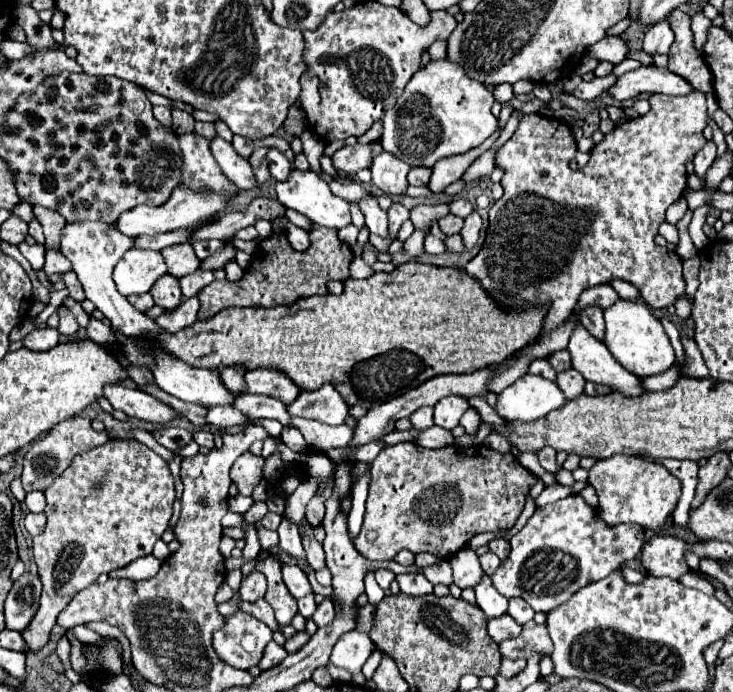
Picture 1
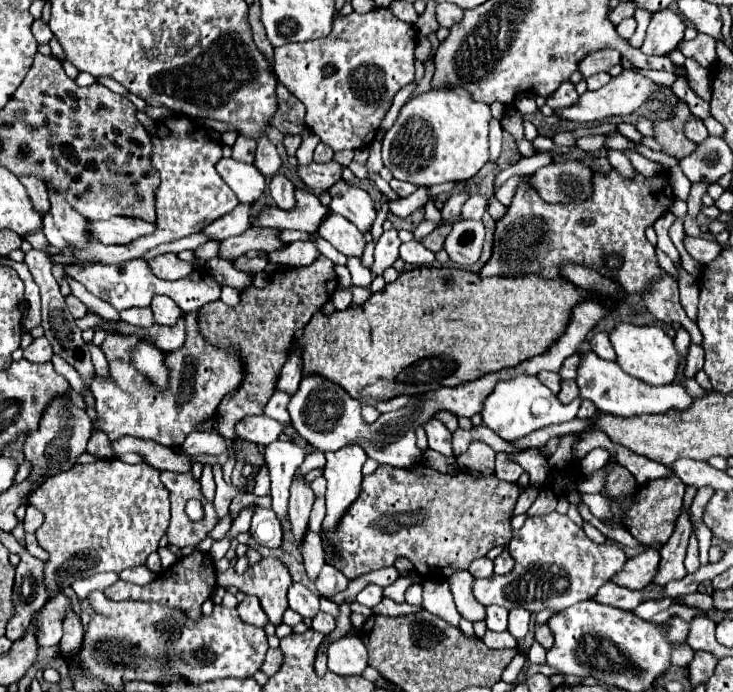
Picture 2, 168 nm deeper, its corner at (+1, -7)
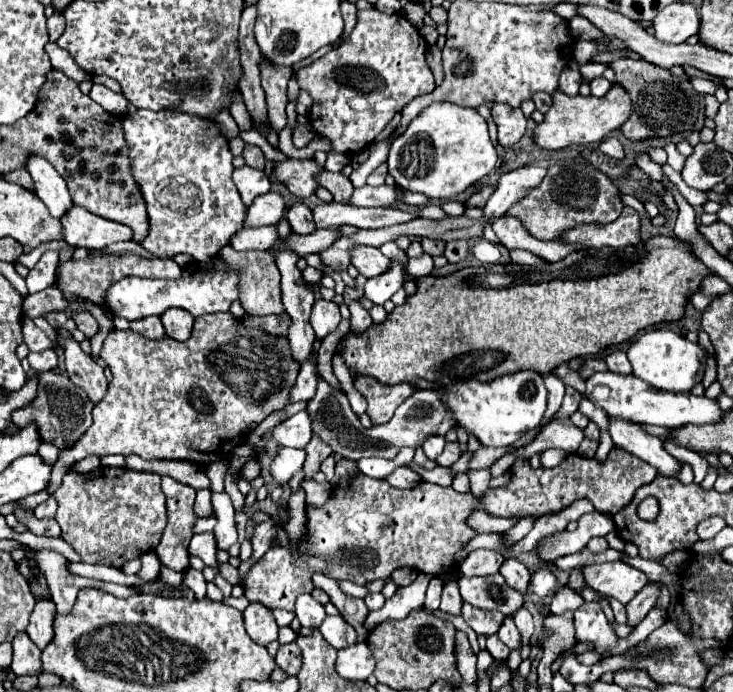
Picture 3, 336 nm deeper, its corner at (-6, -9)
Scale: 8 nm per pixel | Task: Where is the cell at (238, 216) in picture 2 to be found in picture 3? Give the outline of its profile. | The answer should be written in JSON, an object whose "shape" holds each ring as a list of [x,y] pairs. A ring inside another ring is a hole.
{"shape":[[[270,191],[254,199],[248,207],[246,227],[262,227],[262,225],[276,225],[286,211],[286,203],[280,193]]]}

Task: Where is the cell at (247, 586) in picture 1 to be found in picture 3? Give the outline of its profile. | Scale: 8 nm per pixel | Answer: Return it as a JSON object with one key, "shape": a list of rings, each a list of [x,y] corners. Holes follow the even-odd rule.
{"shape":[[[250,603],[244,611],[244,625],[250,639],[262,647],[278,639],[278,625],[272,611],[260,603]]]}

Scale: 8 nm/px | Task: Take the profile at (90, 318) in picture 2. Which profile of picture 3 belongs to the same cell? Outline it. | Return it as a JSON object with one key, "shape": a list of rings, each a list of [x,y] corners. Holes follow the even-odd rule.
{"shape":[[[52,311],[45,314],[44,317],[55,329],[58,327],[65,327],[69,331],[73,331],[77,328],[72,317],[65,311]]]}

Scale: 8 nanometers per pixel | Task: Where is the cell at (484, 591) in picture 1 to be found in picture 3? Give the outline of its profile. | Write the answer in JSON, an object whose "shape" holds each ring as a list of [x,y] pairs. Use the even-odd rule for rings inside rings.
{"shape":[[[510,617],[504,619],[504,625],[500,627],[498,637],[500,637],[500,641],[502,641],[510,651],[514,651],[514,649],[520,647],[520,633],[518,633],[518,629],[516,629],[516,625],[514,625],[514,621],[512,621]]]}

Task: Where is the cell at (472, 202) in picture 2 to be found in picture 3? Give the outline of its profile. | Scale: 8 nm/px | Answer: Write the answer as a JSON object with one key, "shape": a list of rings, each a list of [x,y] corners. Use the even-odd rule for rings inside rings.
{"shape":[[[536,165],[520,167],[516,171],[502,175],[494,195],[488,199],[488,203],[484,207],[484,217],[504,215],[508,211],[508,207],[512,207],[516,201],[524,199],[528,195],[528,191],[532,191],[536,185],[540,185],[540,181],[544,177],[546,177],[546,169],[536,167]]]}

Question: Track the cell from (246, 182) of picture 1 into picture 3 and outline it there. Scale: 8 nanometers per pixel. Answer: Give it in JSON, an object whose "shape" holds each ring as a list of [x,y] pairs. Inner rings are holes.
{"shape":[[[248,165],[234,169],[234,183],[240,191],[240,197],[244,201],[244,205],[250,205],[254,201],[254,197],[264,195],[270,191],[270,179],[264,171],[252,169]]]}

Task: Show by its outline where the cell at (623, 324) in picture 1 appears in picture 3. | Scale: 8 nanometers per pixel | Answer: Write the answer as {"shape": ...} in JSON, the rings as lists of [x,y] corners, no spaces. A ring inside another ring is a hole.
{"shape":[[[652,329],[646,331],[640,339],[636,339],[630,345],[628,359],[632,363],[634,375],[644,379],[652,387],[662,391],[672,391],[672,393],[686,393],[700,383],[704,373],[706,353],[698,343],[690,343],[688,339],[680,337],[670,329]],[[700,361],[702,361],[702,369],[700,369]]]}

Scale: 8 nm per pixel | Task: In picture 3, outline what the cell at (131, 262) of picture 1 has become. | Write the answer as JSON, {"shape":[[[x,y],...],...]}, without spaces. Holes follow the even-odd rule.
{"shape":[[[218,257],[218,263],[206,263],[200,265],[196,273],[190,269],[184,269],[178,279],[140,279],[140,277],[124,277],[122,281],[114,283],[106,293],[106,305],[112,315],[124,317],[128,321],[144,319],[150,315],[162,315],[170,307],[180,307],[190,311],[194,317],[228,311],[228,307],[238,299],[238,283],[240,277],[234,269],[228,267]]]}

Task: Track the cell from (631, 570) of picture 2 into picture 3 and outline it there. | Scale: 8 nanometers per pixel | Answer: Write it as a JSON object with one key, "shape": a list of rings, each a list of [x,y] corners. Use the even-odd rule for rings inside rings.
{"shape":[[[622,561],[588,565],[582,569],[582,573],[584,573],[586,583],[594,591],[606,597],[614,597],[624,605],[648,583],[648,577],[642,571]]]}

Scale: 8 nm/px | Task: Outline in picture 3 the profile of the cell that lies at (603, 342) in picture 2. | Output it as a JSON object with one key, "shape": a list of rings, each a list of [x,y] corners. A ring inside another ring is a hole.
{"shape":[[[614,351],[612,355],[608,355],[606,365],[612,373],[620,373],[620,375],[630,375],[632,373],[632,365],[630,365],[624,351]]]}

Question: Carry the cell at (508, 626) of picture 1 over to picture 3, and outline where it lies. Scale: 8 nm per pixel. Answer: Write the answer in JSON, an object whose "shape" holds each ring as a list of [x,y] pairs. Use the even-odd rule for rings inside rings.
{"shape":[[[490,635],[490,637],[486,639],[486,649],[488,649],[488,653],[490,653],[496,661],[504,661],[504,659],[510,655],[508,647],[498,639],[498,635]]]}

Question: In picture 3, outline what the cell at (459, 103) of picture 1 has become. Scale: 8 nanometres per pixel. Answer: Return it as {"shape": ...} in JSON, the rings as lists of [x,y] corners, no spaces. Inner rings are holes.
{"shape":[[[432,103],[394,139],[386,163],[398,187],[422,193],[428,199],[450,199],[486,177],[496,167],[498,153],[490,141],[488,125],[476,109]]]}

